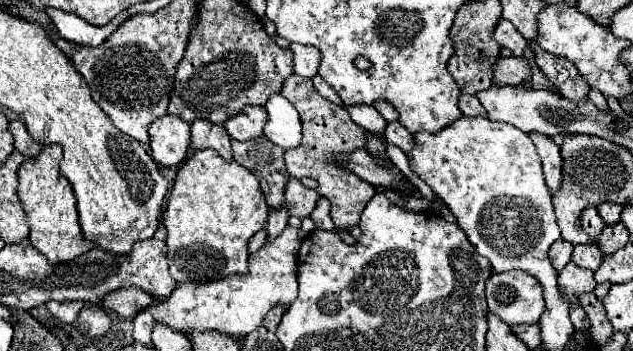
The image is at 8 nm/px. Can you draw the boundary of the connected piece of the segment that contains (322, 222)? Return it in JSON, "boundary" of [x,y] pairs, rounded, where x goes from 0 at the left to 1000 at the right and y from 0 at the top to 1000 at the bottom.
{"boundary":[[[504,564],[498,598],[491,604],[491,621],[494,621],[494,632],[501,638],[501,650],[510,650],[510,655],[526,655],[526,650],[529,650],[529,644],[526,644],[526,627],[523,627],[523,615],[520,615],[520,598],[523,598],[520,575],[517,575],[513,564]]]}

